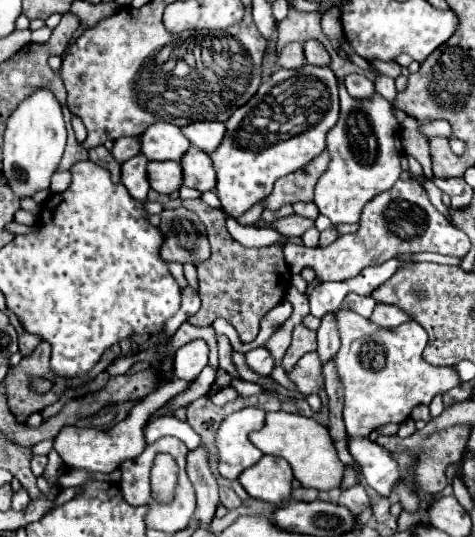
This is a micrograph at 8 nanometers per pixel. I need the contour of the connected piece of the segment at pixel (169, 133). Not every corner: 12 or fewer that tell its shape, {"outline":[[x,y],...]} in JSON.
{"outline":[[156,123],[140,135],[148,161],[180,161],[190,143],[180,127]]}

